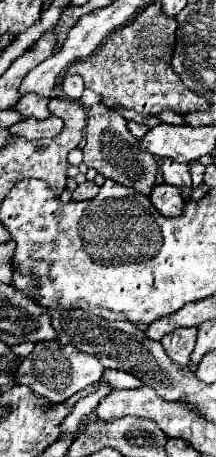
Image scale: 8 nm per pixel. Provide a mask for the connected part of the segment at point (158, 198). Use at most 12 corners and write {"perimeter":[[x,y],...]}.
{"perimeter":[[167,183],[153,185],[149,201],[161,215],[183,213],[181,191]]}

